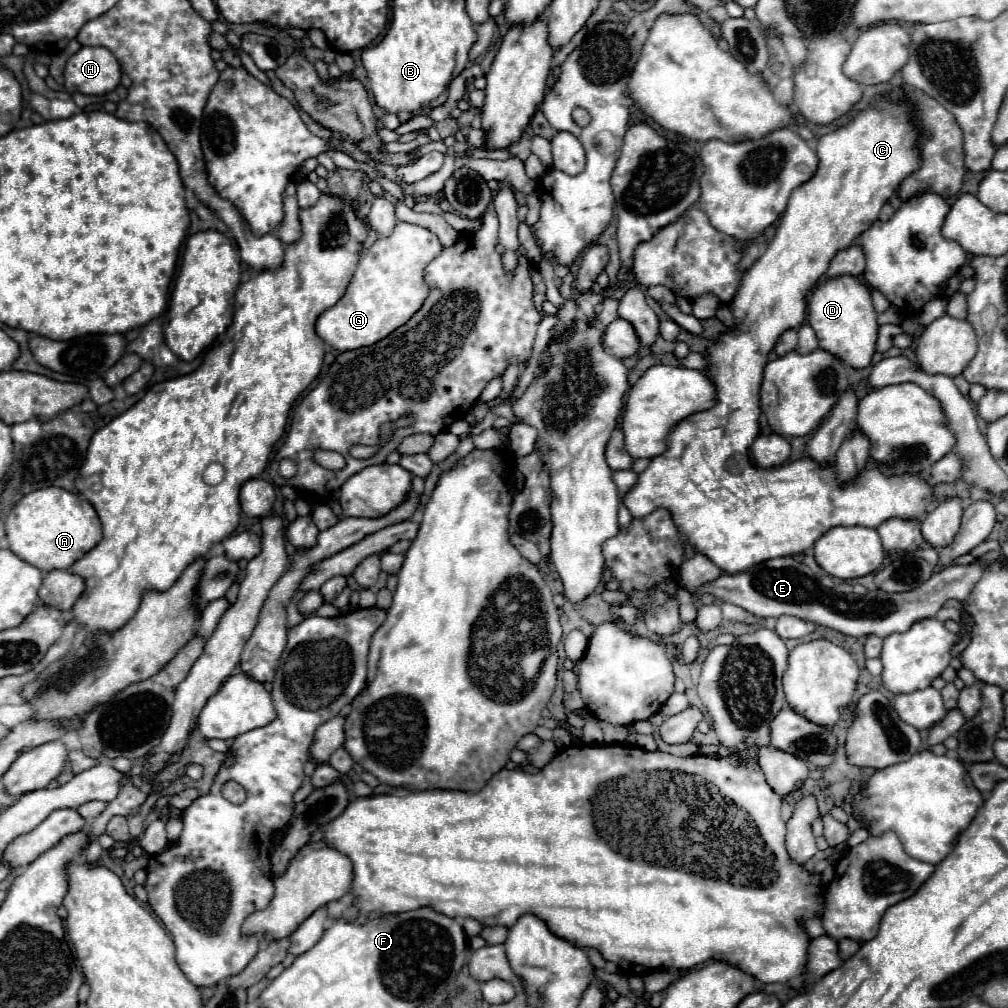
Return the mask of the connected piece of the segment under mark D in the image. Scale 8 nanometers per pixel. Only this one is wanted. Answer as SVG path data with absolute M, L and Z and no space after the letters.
M836 276L820 282L808 300L808 324L814 328L820 348L836 354L852 368L866 368L876 350L876 310L870 290L854 276Z

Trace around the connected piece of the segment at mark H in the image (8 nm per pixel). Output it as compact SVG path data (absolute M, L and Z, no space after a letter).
M84 46L68 58L64 88L82 94L108 94L120 84L120 64L108 48Z

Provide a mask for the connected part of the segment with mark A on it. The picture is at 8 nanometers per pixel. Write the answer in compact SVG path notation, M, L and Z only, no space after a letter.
M52 486L22 496L6 518L6 538L10 542L10 550L24 562L44 572L68 570L100 542L102 526L88 500L84 500L80 494Z

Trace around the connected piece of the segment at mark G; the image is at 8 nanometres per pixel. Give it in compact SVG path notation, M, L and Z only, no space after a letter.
M400 222L390 236L376 240L372 248L360 256L358 270L354 272L346 294L338 304L320 314L316 322L318 336L338 352L370 346L386 338L420 310L430 292L428 282L424 280L424 268L440 252L442 244L436 234L428 228Z

